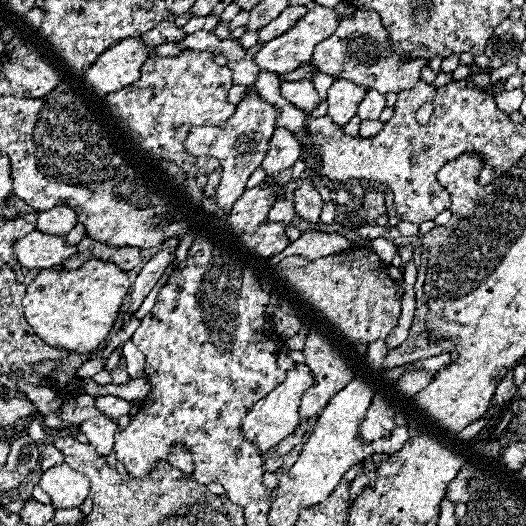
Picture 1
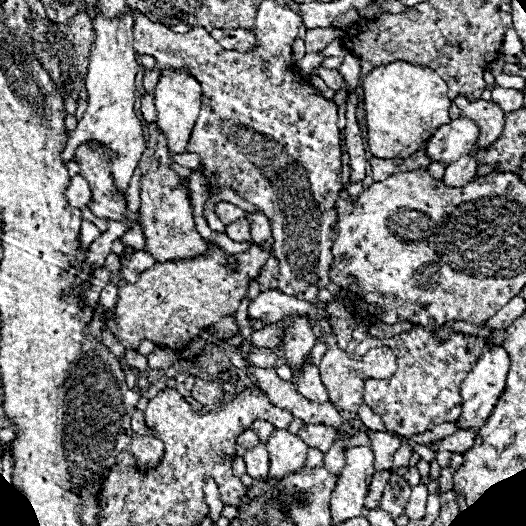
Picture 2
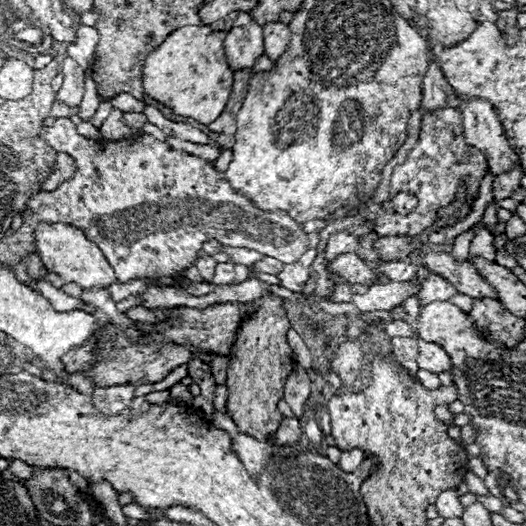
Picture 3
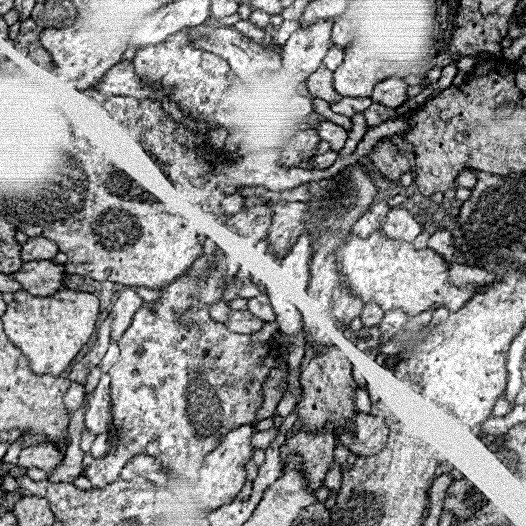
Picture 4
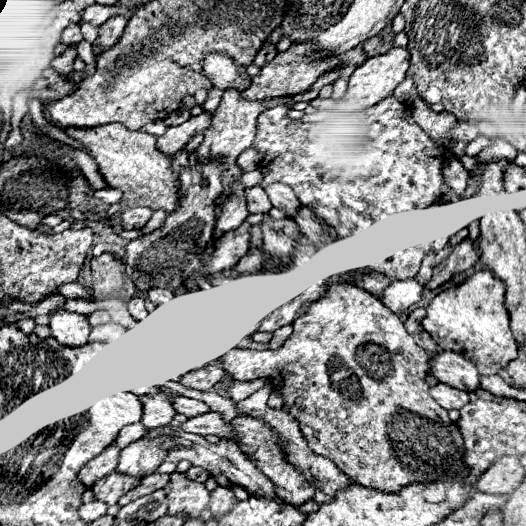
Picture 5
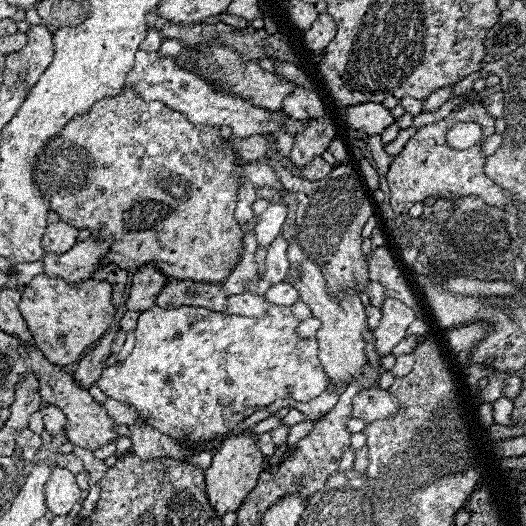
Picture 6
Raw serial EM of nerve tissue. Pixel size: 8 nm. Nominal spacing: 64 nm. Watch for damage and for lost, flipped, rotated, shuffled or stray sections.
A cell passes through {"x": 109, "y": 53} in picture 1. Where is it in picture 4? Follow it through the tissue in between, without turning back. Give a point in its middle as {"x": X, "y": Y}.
{"x": 193, "y": 9}

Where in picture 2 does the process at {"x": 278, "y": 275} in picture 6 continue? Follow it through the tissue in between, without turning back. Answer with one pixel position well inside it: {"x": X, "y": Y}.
{"x": 270, "y": 306}

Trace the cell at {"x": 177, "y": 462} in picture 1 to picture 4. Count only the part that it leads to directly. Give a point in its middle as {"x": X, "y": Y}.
{"x": 149, "y": 468}

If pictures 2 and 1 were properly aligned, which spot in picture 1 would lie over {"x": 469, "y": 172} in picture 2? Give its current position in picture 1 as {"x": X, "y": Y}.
{"x": 53, "y": 214}

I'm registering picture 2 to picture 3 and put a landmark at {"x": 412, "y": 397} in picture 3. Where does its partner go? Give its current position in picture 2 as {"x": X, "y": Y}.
{"x": 216, "y": 460}

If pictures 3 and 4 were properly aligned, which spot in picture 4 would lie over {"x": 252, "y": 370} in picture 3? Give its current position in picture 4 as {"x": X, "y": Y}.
{"x": 382, "y": 280}

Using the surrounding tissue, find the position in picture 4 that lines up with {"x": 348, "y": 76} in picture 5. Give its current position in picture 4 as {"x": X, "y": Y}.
{"x": 247, "y": 480}

